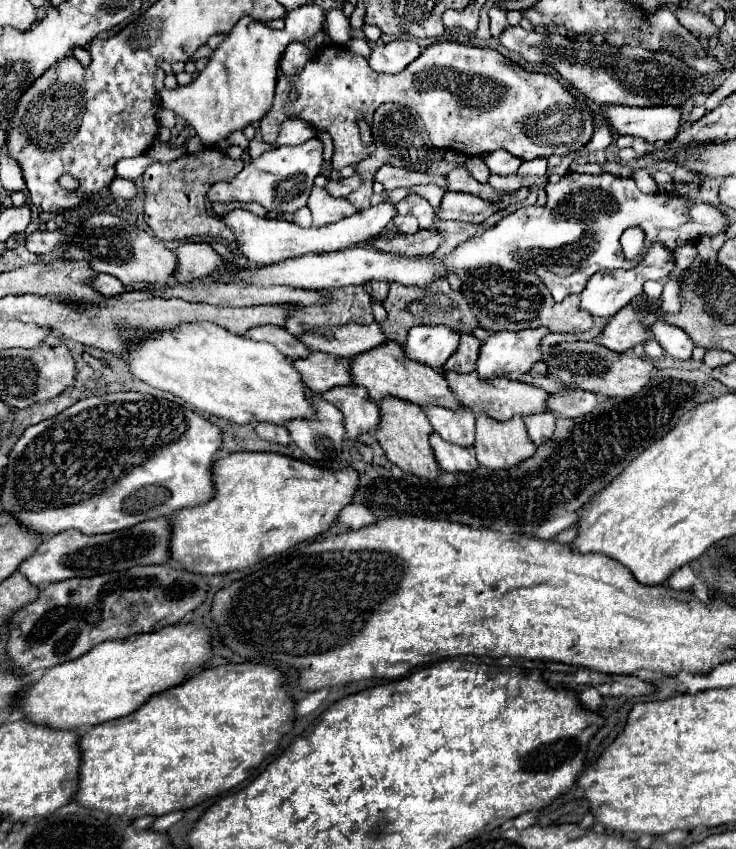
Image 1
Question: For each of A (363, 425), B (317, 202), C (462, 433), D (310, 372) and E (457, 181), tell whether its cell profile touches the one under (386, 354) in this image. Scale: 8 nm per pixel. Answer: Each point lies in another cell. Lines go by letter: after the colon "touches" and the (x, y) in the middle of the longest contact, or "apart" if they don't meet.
A: touches (367, 393)
B: apart
C: touches (444, 407)
D: touches (351, 372)
E: apart

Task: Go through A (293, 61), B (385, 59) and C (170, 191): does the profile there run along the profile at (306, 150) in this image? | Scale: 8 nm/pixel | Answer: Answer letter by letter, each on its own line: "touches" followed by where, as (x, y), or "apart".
A: apart
B: apart
C: touches (220, 181)

